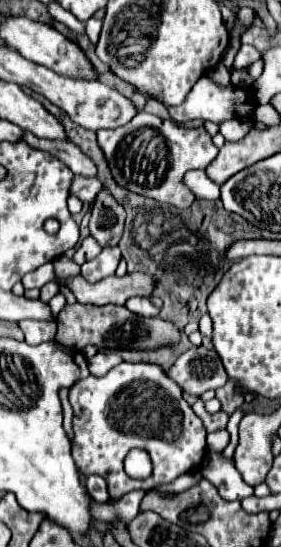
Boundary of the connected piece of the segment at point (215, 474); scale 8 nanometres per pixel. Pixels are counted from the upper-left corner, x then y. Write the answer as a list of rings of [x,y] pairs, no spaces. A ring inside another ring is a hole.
[[[209,451],[201,473],[207,481],[211,481],[217,487],[219,495],[225,501],[239,501],[245,499],[247,495],[253,495],[253,487],[243,483],[233,461],[225,459],[221,453]]]

